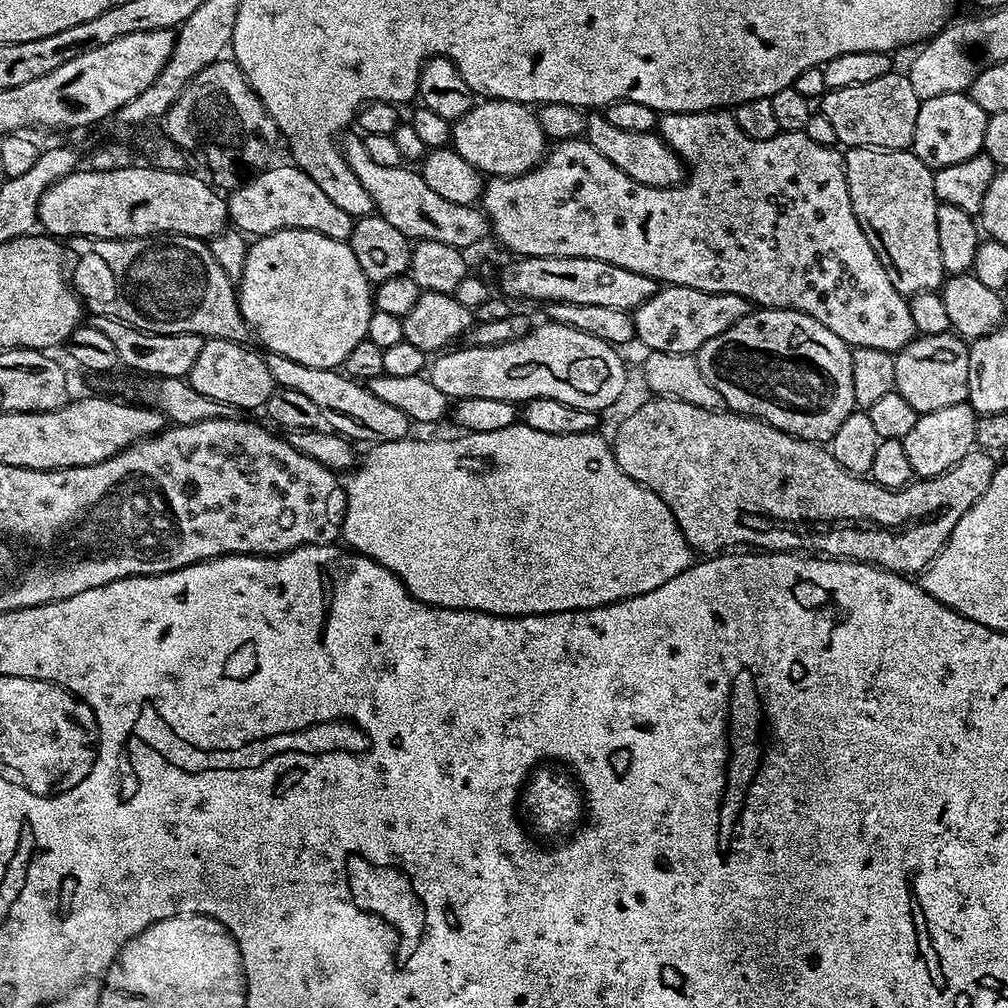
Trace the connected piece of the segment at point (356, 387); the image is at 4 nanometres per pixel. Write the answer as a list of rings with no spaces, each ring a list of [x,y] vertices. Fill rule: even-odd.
[[[276,356],[274,360],[274,380],[281,388],[298,390],[298,394],[306,394],[314,406],[318,406],[320,419],[334,433],[339,433],[349,441],[372,440],[376,444],[385,444],[391,440],[402,440],[409,435],[410,417],[398,406],[390,406],[390,402],[382,402],[359,379],[345,375],[335,368],[319,368],[318,366],[302,366],[302,362],[294,362],[285,356]]]

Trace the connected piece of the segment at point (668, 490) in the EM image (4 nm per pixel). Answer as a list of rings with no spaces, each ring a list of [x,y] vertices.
[[[656,396],[648,398],[645,404],[640,404],[620,425],[616,428],[616,437],[611,437],[612,453],[618,462],[618,466],[634,482],[641,484],[643,488],[649,488],[674,514],[686,542],[700,554],[716,554],[721,551],[723,544],[728,546],[751,546],[756,550],[771,550],[774,552],[791,552],[793,550],[807,549],[807,544],[816,543],[815,551],[828,558],[843,558],[846,560],[858,560],[865,564],[874,564],[878,568],[884,568],[887,572],[901,574],[919,574],[927,568],[928,563],[944,549],[944,543],[950,538],[954,526],[958,526],[958,518],[974,506],[986,494],[990,482],[994,478],[998,467],[998,460],[993,453],[987,450],[974,450],[962,458],[950,470],[946,470],[937,476],[913,479],[906,488],[883,488],[878,486],[870,478],[863,475],[852,475],[844,469],[832,456],[827,447],[811,440],[800,440],[796,436],[786,434],[774,426],[770,426],[765,420],[757,420],[755,416],[742,416],[731,410],[702,410],[702,406],[690,406],[690,402],[672,400],[668,396]]]

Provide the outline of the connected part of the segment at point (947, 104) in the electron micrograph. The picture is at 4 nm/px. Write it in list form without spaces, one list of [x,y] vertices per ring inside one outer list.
[[[967,92],[938,94],[938,98],[921,100],[910,151],[933,170],[954,166],[954,162],[966,162],[966,158],[974,158],[974,154],[984,150],[988,118],[988,113],[969,98]]]

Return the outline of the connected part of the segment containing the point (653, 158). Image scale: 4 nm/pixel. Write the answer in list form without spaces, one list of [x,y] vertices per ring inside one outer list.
[[[592,114],[586,120],[586,139],[618,170],[625,172],[634,182],[647,188],[671,188],[681,183],[682,161],[655,131],[631,132],[614,126],[602,114]]]

